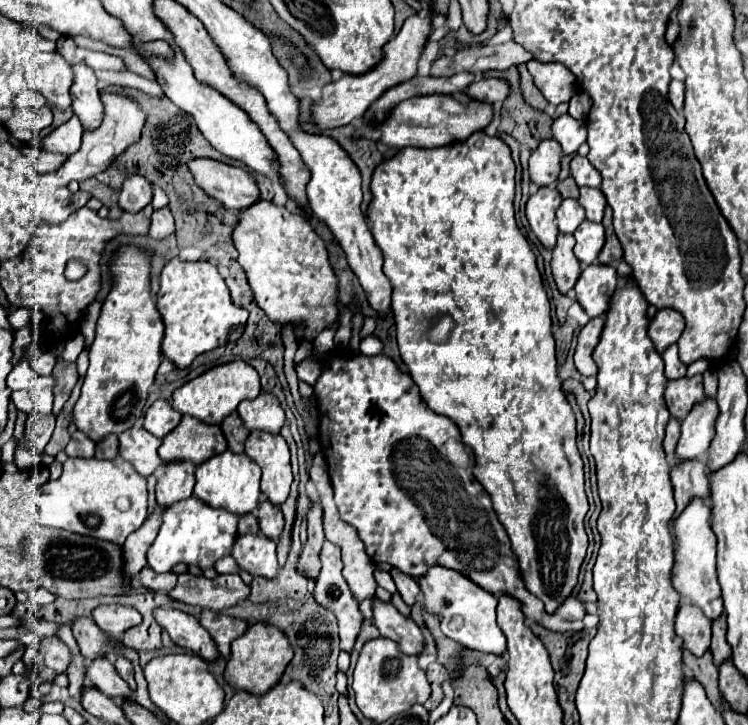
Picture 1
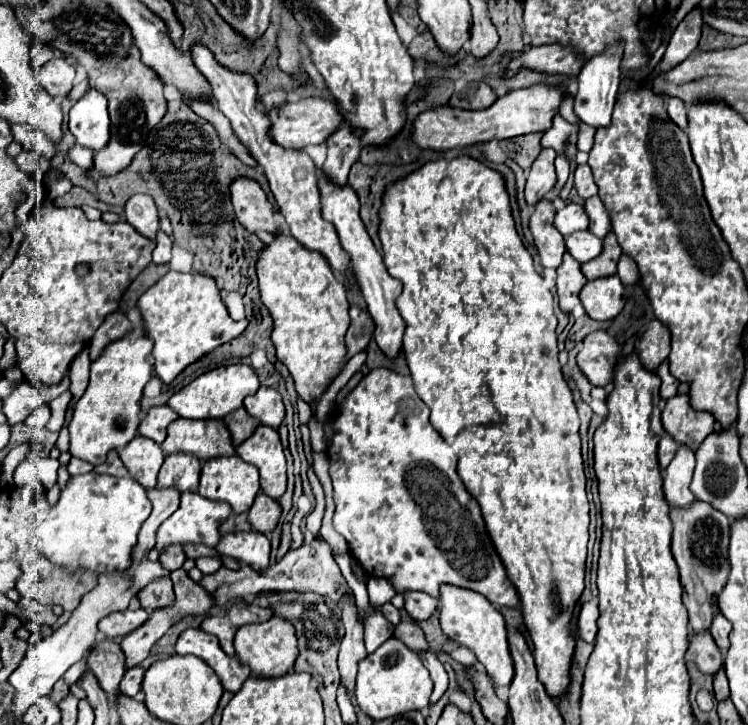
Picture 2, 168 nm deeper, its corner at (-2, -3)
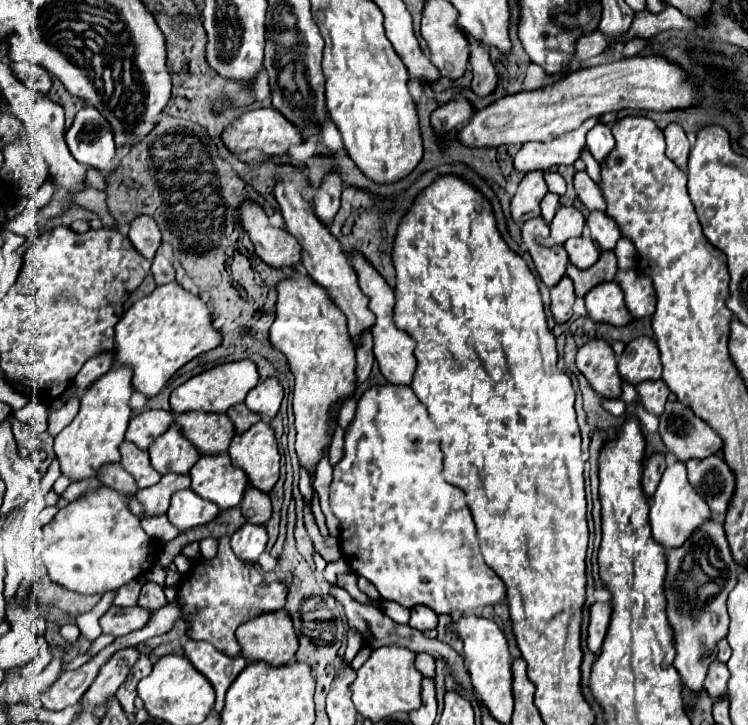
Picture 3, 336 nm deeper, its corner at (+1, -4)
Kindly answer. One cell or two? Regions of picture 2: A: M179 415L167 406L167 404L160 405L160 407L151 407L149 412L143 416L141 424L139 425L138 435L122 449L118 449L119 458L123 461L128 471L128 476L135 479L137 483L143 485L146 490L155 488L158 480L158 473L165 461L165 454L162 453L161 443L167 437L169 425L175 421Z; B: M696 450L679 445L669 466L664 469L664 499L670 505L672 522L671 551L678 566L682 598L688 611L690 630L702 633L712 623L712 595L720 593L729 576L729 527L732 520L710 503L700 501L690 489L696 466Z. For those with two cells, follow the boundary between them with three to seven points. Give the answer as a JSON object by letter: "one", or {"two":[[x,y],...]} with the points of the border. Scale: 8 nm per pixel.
{"A":{"two":[[138,434],[154,440],[160,446]]},"B":{"two":[[696,498],[686,506],[675,505],[670,507]]}}

